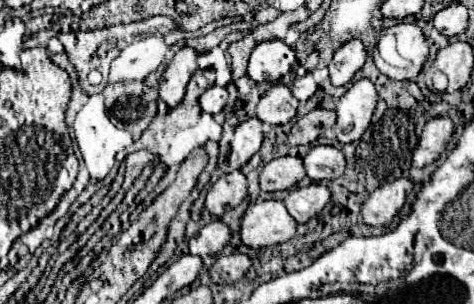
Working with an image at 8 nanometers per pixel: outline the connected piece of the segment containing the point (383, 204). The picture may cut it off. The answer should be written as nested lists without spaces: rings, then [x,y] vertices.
[[[398,178],[390,184],[376,188],[362,204],[362,218],[368,226],[386,226],[398,214],[406,202],[406,194],[412,190],[410,178]]]

